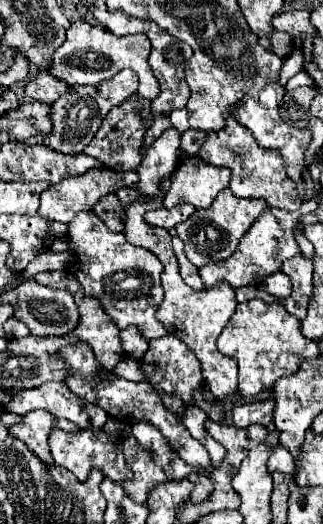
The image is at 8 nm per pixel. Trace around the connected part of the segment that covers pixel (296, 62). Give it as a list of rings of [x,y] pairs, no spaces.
[[[297,50],[295,54],[291,54],[291,58],[287,58],[287,60],[285,60],[285,64],[283,64],[281,72],[279,72],[279,84],[281,84],[281,86],[285,86],[285,84],[287,84],[287,80],[289,80],[291,76],[295,76],[299,70],[303,70],[301,50]]]

